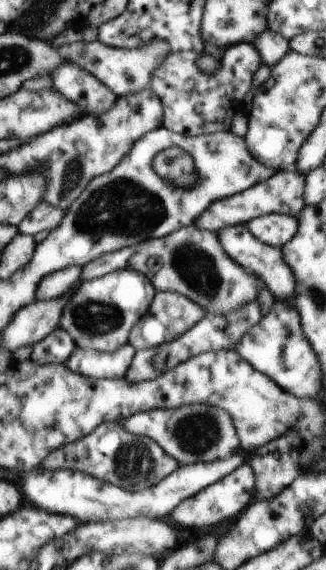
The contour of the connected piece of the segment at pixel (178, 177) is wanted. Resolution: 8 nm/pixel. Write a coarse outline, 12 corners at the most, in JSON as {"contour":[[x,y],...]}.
{"contour":[[177,145],[157,157],[165,181],[187,188],[197,182],[193,156]]}

